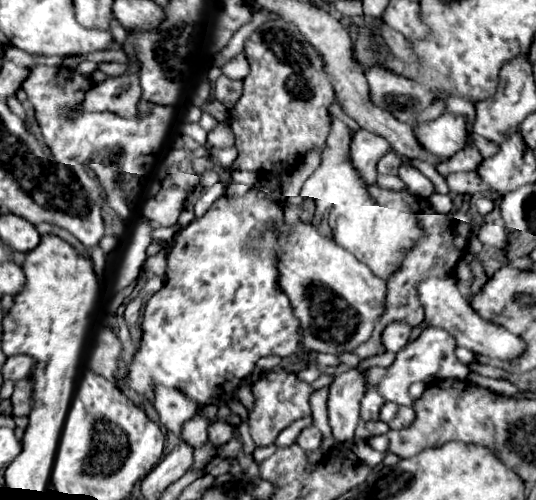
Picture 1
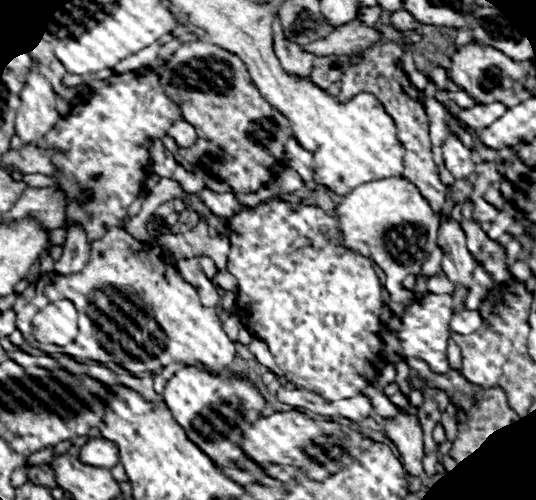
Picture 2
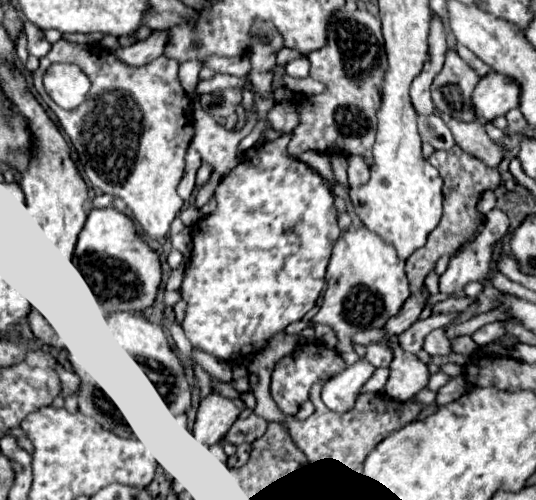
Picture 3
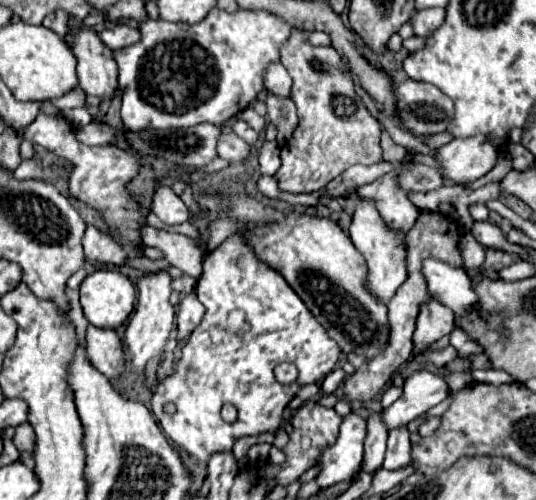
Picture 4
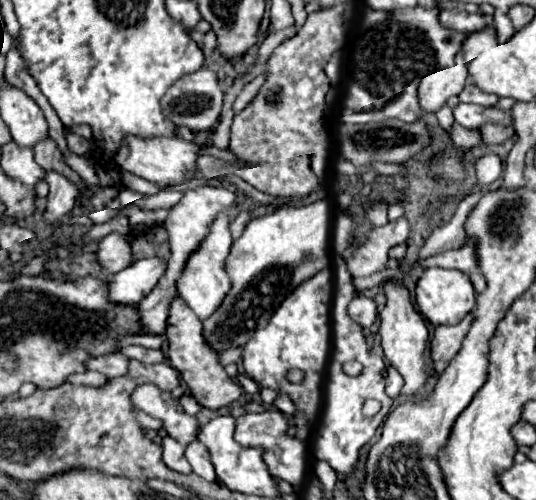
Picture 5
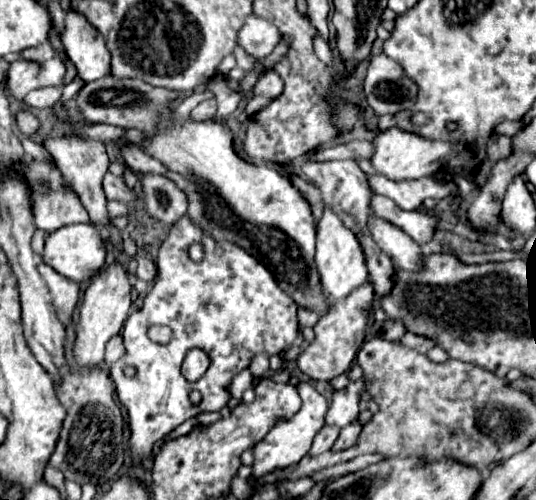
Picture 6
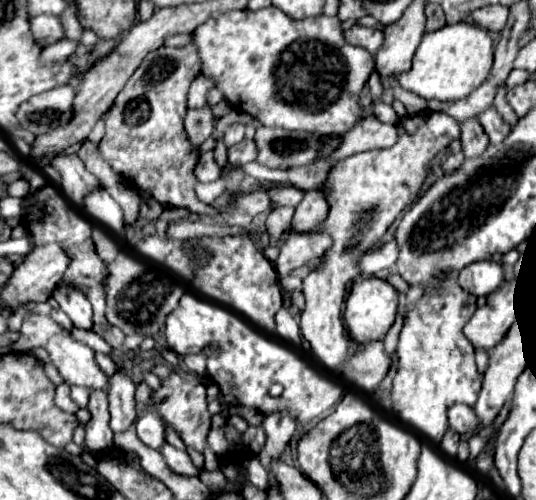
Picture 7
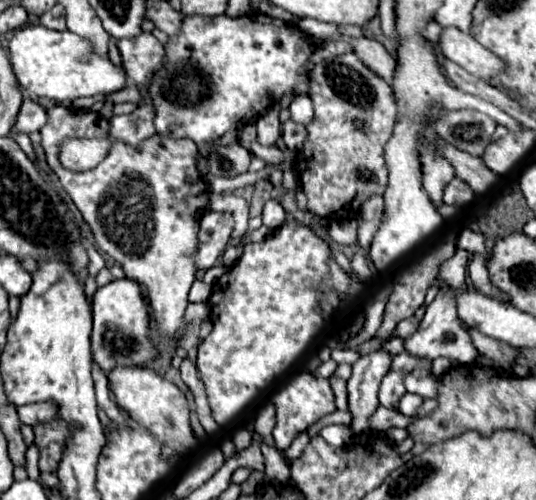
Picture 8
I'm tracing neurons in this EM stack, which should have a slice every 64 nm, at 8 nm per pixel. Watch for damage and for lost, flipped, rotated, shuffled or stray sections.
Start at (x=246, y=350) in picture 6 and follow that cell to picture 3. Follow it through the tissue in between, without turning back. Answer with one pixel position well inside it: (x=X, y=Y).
(x=256, y=266)

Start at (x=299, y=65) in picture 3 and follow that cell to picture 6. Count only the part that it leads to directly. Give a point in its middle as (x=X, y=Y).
(x=259, y=36)

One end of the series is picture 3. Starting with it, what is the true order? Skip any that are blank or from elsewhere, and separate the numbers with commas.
3, 2, 8, 1, 7, 4, 5, 6

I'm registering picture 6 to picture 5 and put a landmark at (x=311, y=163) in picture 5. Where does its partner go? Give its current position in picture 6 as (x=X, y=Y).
(x=250, y=127)

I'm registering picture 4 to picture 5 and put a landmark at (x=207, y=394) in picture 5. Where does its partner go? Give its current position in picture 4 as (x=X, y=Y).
(x=370, y=391)

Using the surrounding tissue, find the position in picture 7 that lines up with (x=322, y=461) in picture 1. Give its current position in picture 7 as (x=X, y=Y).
(x=134, y=453)

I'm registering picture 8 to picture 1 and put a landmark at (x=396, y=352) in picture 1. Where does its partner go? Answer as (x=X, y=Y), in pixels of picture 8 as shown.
(x=404, y=339)

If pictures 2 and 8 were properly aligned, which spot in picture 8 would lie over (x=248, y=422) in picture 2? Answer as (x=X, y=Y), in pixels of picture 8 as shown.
(x=143, y=368)

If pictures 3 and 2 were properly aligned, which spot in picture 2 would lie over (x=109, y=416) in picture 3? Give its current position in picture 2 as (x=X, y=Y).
(x=333, y=465)

